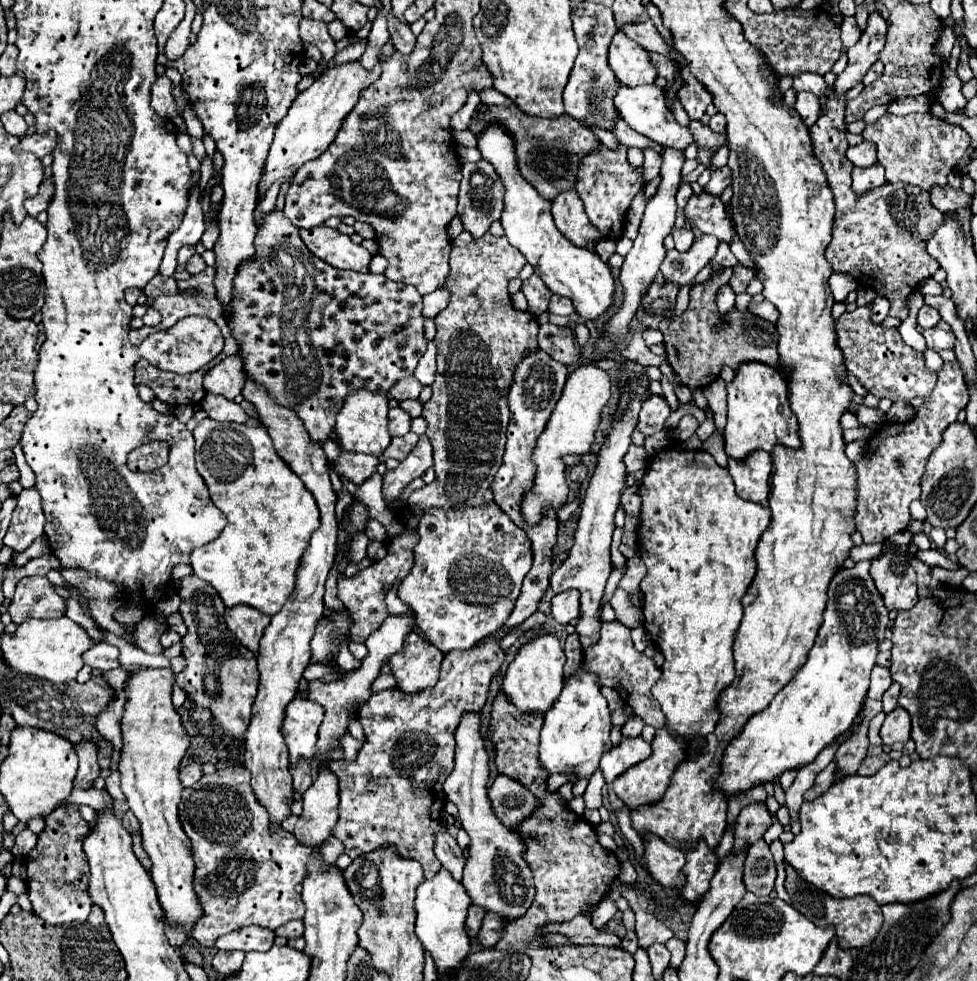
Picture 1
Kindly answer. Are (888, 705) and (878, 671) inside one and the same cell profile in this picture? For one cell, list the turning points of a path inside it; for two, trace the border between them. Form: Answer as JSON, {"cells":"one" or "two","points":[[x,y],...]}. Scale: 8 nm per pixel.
{"cells":"two","points":[[881,701],[883,694],[889,689],[889,686],[891,686],[892,681]]}

